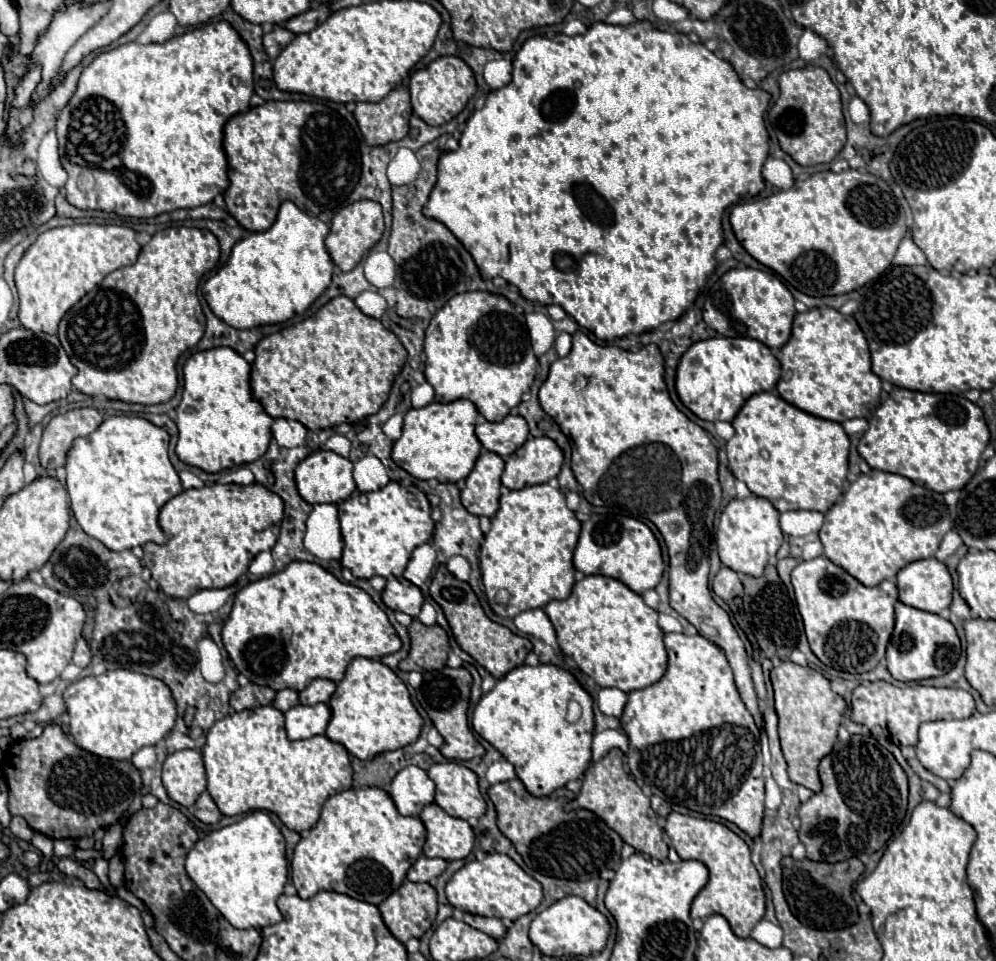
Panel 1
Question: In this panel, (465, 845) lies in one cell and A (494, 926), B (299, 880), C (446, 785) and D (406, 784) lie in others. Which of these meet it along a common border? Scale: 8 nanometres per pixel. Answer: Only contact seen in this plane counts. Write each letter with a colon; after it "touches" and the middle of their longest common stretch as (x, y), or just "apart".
A: apart
B: touches (425, 833)
C: touches (448, 813)
D: touches (423, 807)

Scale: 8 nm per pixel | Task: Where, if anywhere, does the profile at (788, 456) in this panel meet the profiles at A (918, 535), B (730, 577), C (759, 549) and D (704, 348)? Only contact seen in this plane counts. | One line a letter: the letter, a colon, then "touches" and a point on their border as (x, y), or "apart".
A: touches (839, 497)
B: apart
C: touches (768, 500)
D: touches (747, 399)

